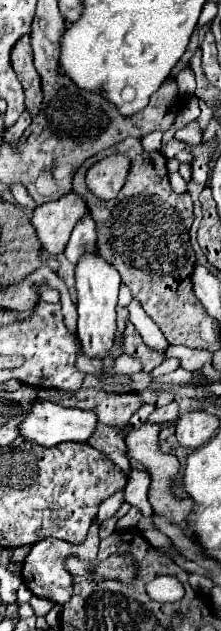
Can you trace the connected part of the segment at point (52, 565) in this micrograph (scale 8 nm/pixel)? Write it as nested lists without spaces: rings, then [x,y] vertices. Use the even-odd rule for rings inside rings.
[[[94,519],[90,529],[88,529],[88,535],[86,539],[80,543],[80,545],[72,545],[68,541],[60,541],[56,537],[46,537],[38,543],[32,545],[28,557],[24,559],[24,567],[22,567],[22,581],[24,585],[32,591],[32,595],[36,597],[44,597],[48,601],[54,601],[58,605],[64,605],[70,595],[72,595],[72,583],[74,583],[74,577],[72,573],[66,569],[66,561],[68,557],[76,557],[80,561],[86,561],[86,563],[92,563],[96,561],[96,553],[98,553],[98,543],[100,543],[100,537],[98,537],[98,521]]]

